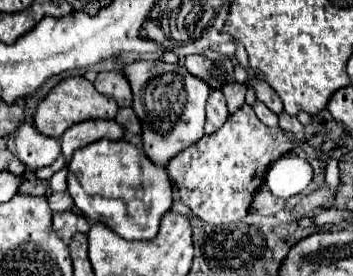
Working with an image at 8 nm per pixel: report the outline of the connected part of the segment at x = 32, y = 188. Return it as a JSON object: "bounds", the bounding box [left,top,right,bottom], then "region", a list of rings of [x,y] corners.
{"bounds":[19,181,49,195],"region":[[[25,181],[23,187],[19,189],[19,193],[25,193],[25,195],[45,195],[47,189],[49,189],[47,181]]]}

